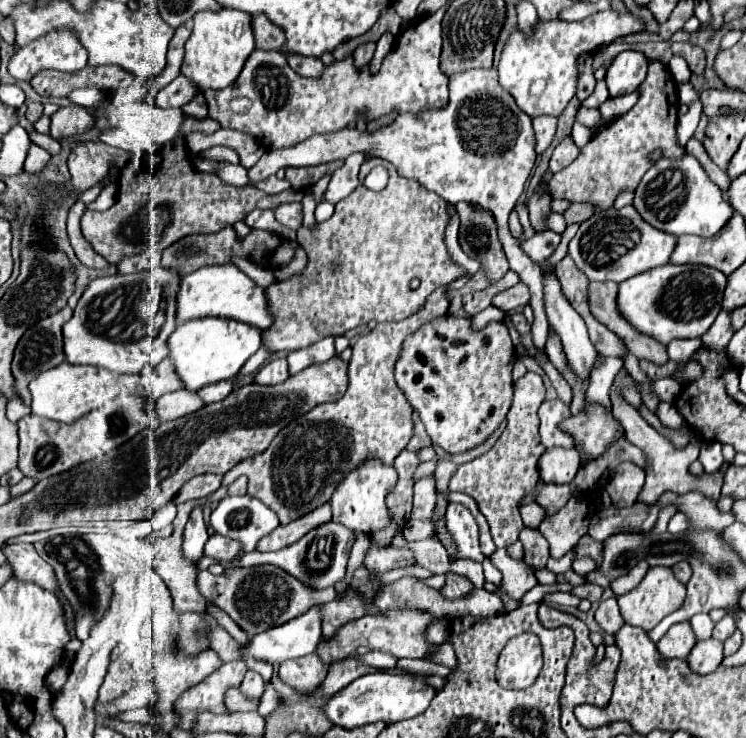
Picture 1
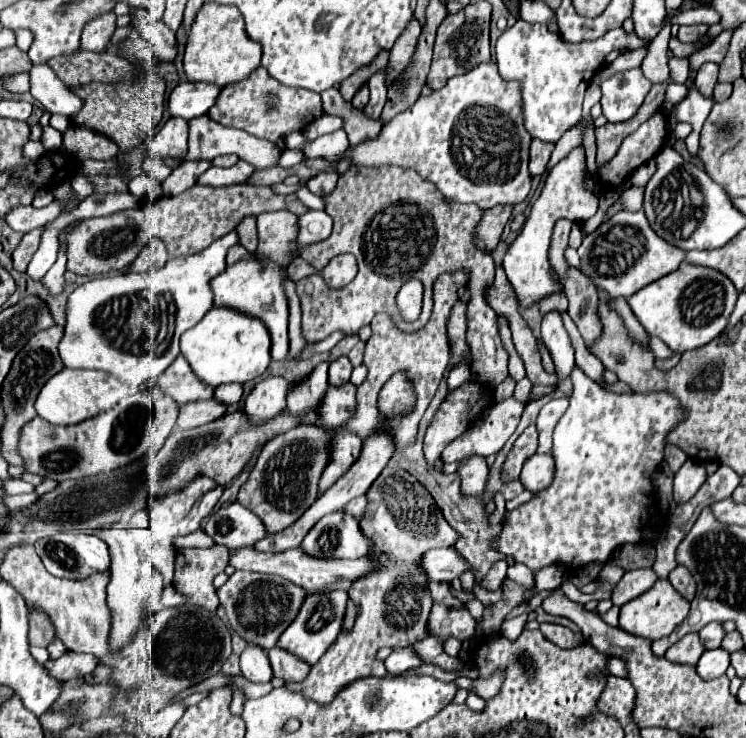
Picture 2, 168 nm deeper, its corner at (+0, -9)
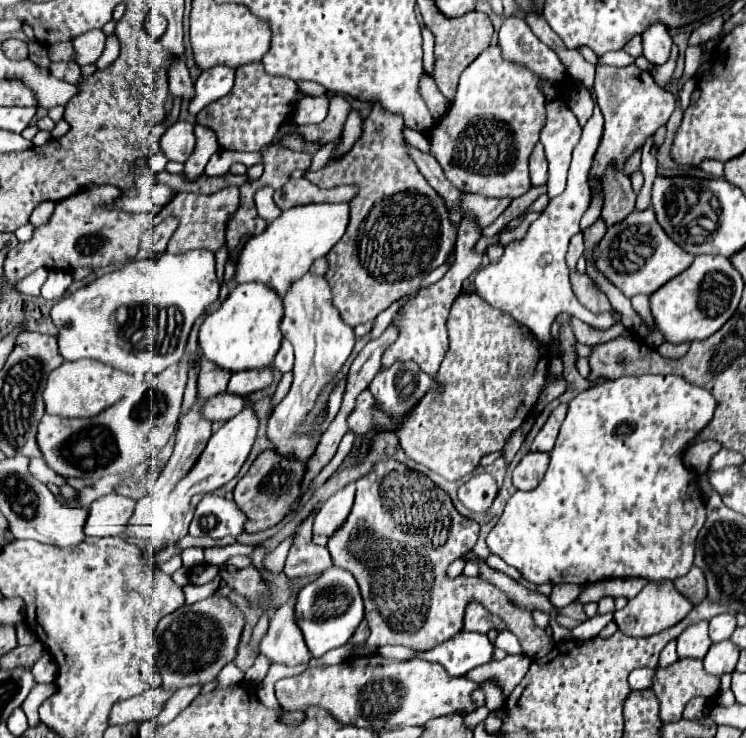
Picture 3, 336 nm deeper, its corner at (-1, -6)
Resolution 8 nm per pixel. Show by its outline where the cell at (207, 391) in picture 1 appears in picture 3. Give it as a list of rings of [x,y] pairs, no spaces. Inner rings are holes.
[[[264,366],[262,370],[246,370],[232,374],[228,382],[228,392],[238,396],[248,396],[256,390],[264,390],[272,384],[272,366]]]

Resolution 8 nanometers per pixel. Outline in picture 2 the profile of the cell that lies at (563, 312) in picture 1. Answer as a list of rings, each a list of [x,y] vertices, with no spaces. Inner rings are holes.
[[[577,365],[571,371],[571,381],[573,395],[569,397],[569,407],[553,433],[555,479],[529,503],[515,511],[507,511],[503,531],[495,541],[495,549],[503,555],[513,555],[517,563],[527,565],[531,571],[539,571],[553,563],[563,563],[569,569],[579,569],[587,563],[605,563],[607,557],[623,543],[639,543],[645,527],[663,527],[665,523],[655,507],[651,473],[663,459],[661,451],[665,447],[665,435],[677,425],[677,421],[681,421],[679,401],[667,393],[616,394],[601,389],[581,373]]]

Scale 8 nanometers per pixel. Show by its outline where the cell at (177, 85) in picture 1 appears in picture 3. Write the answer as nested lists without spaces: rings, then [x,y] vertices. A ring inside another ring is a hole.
[[[214,66],[204,70],[196,80],[196,96],[190,102],[190,114],[198,114],[204,106],[216,102],[234,86],[234,70],[230,66]]]

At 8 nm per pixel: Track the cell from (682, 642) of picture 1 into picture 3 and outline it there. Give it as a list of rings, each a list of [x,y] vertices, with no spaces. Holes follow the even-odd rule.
[[[700,620],[692,626],[688,626],[678,636],[678,658],[704,658],[708,648],[712,646],[712,640],[708,636],[708,622]]]

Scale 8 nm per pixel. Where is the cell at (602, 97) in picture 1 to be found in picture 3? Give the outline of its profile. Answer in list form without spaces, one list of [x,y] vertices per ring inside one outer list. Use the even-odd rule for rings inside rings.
[[[598,194],[592,200],[591,205],[584,213],[580,221],[580,232],[583,232],[587,227],[592,225],[601,215],[603,205],[603,194]]]

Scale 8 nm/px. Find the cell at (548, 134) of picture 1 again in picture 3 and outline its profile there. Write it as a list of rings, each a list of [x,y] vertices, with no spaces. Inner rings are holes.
[[[538,144],[534,148],[532,156],[530,156],[530,180],[532,180],[532,186],[546,184],[546,178],[548,178],[548,162],[546,162],[542,144]]]

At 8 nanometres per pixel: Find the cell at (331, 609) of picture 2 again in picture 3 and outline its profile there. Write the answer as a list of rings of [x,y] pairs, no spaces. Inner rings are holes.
[[[330,566],[330,570],[324,570],[314,582],[306,584],[298,592],[296,618],[312,658],[320,658],[328,650],[344,646],[364,618],[364,602],[354,576],[338,566]]]

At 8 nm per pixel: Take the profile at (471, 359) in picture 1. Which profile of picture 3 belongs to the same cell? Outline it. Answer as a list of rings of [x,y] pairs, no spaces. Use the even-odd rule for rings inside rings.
[[[486,472],[472,476],[472,480],[464,482],[458,488],[458,498],[464,502],[466,508],[470,508],[474,512],[488,510],[496,498],[496,494],[498,494],[496,480]]]

